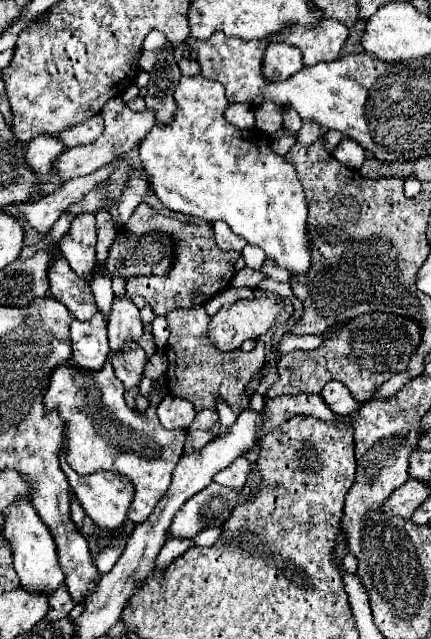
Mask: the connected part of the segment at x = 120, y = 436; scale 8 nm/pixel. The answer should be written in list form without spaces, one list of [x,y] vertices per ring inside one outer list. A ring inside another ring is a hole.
[[[110,360],[96,374],[86,370],[76,370],[70,362],[60,366],[50,376],[50,388],[46,392],[44,404],[48,410],[56,410],[68,424],[68,464],[82,476],[100,470],[112,470],[130,478],[136,486],[134,502],[130,506],[128,518],[132,522],[146,522],[158,500],[166,494],[176,462],[184,454],[186,430],[166,430],[158,416],[158,404],[168,396],[168,386],[150,394],[150,406],[146,412],[128,410],[124,402],[122,382],[114,376]]]

